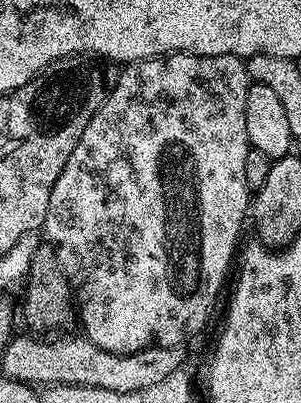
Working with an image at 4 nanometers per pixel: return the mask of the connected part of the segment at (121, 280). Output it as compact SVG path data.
M188 52L137 60L122 71L116 80L114 77L103 104L97 114L93 114L89 126L85 126L81 142L73 146L73 154L69 154L65 170L61 170L61 178L57 178L53 186L42 231L47 232L46 243L57 250L57 262L61 262L61 270L65 270L71 284L77 320L83 323L82 335L101 346L101 350L129 354L152 346L179 346L186 336L201 331L219 300L227 271L230 268L232 271L241 244L239 235L243 232L243 219L246 221L249 216L249 189L245 182L245 154L249 147L245 130L245 98L249 77L244 57L190 56Z

